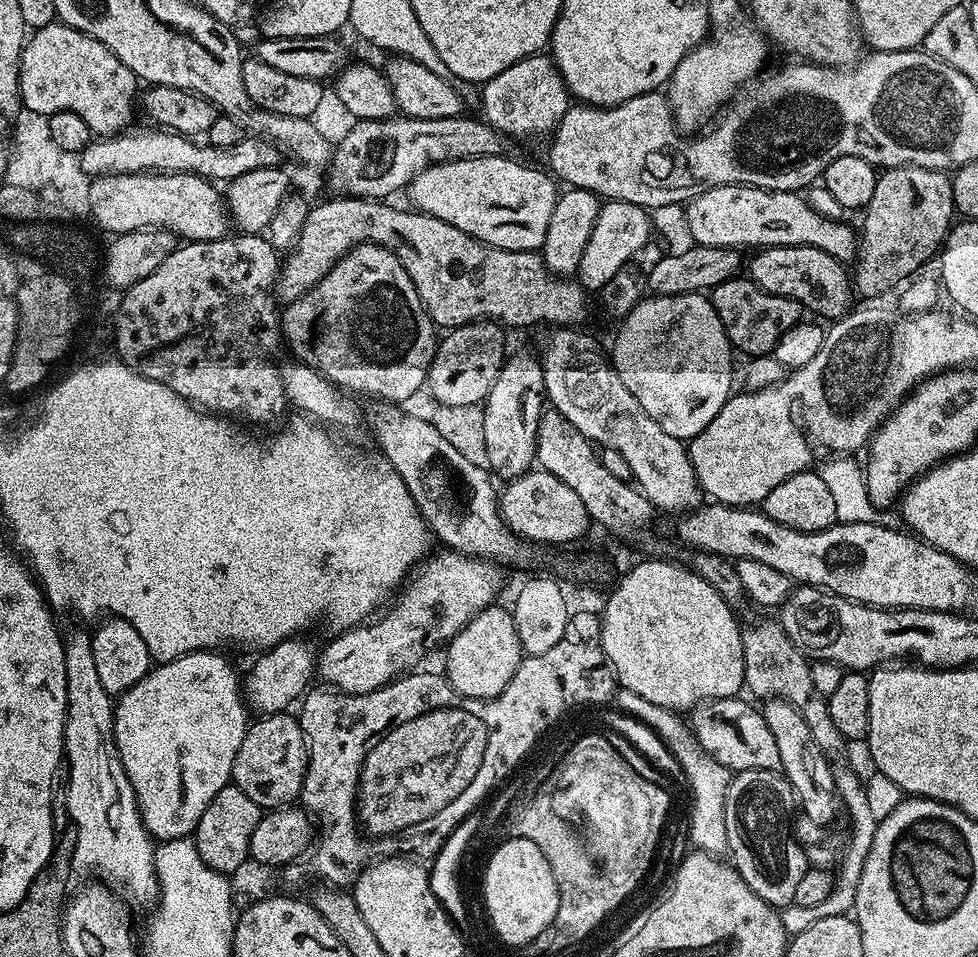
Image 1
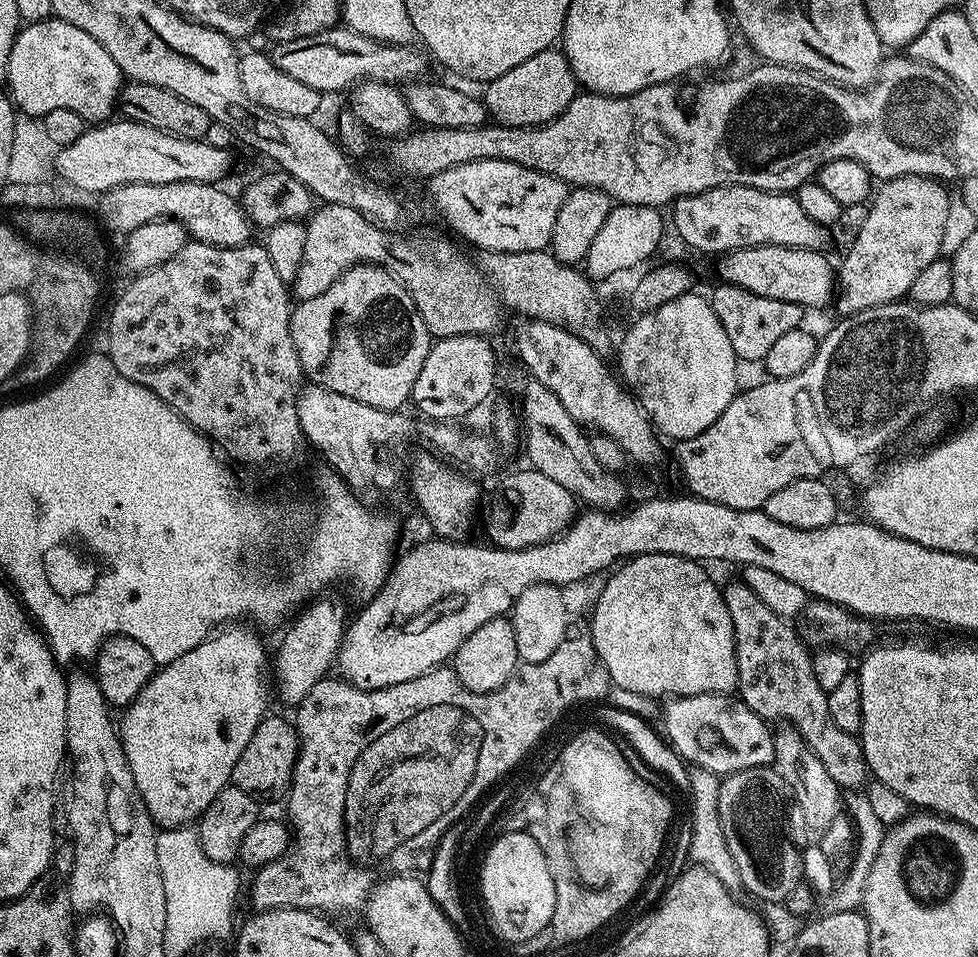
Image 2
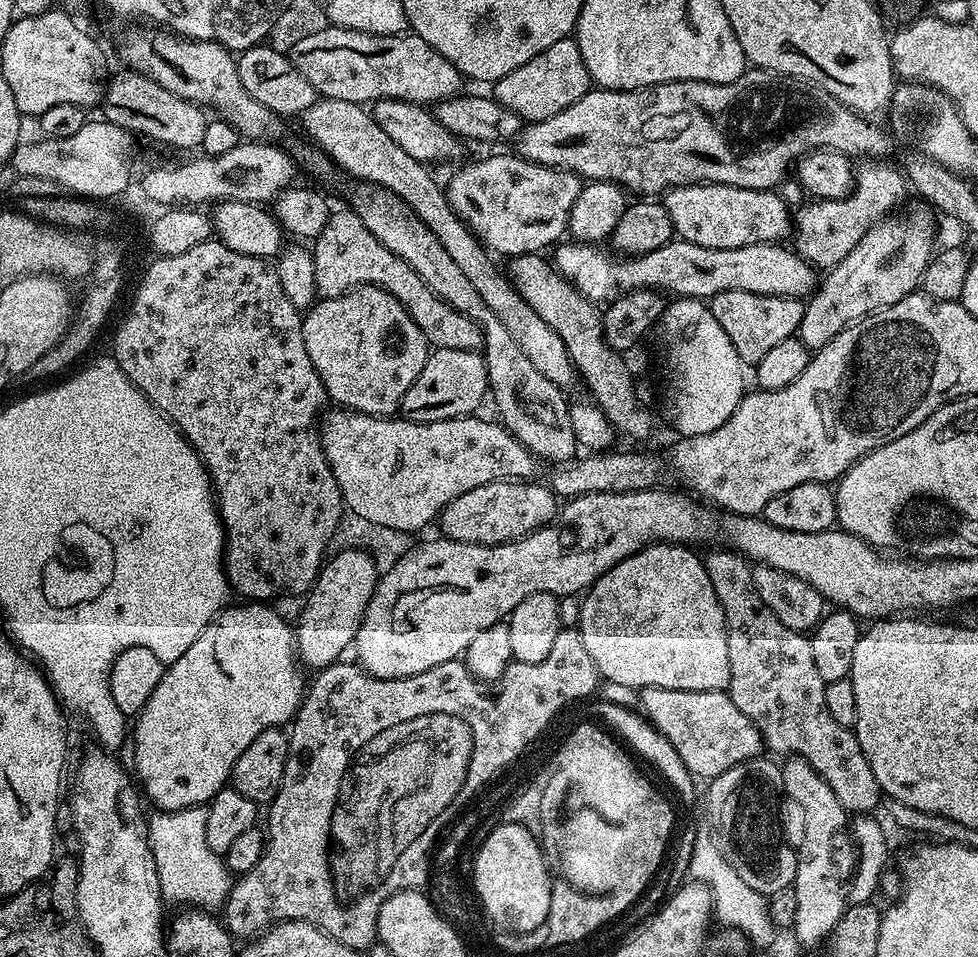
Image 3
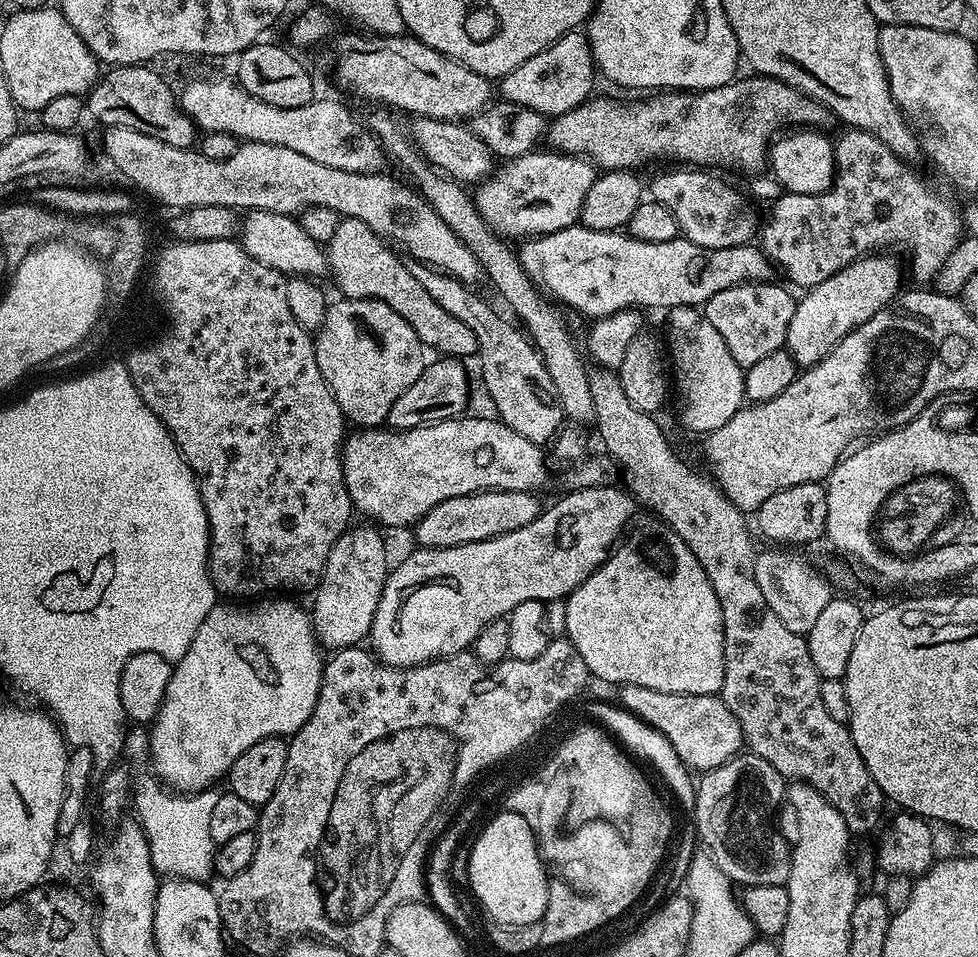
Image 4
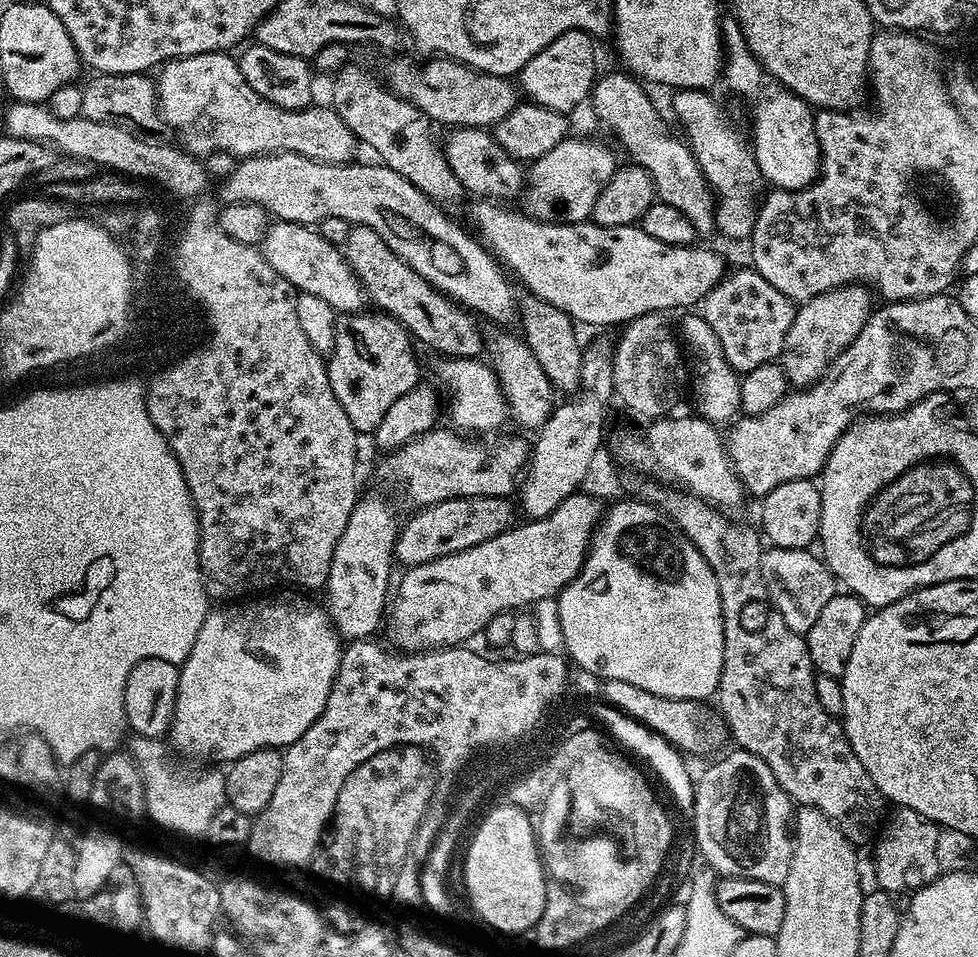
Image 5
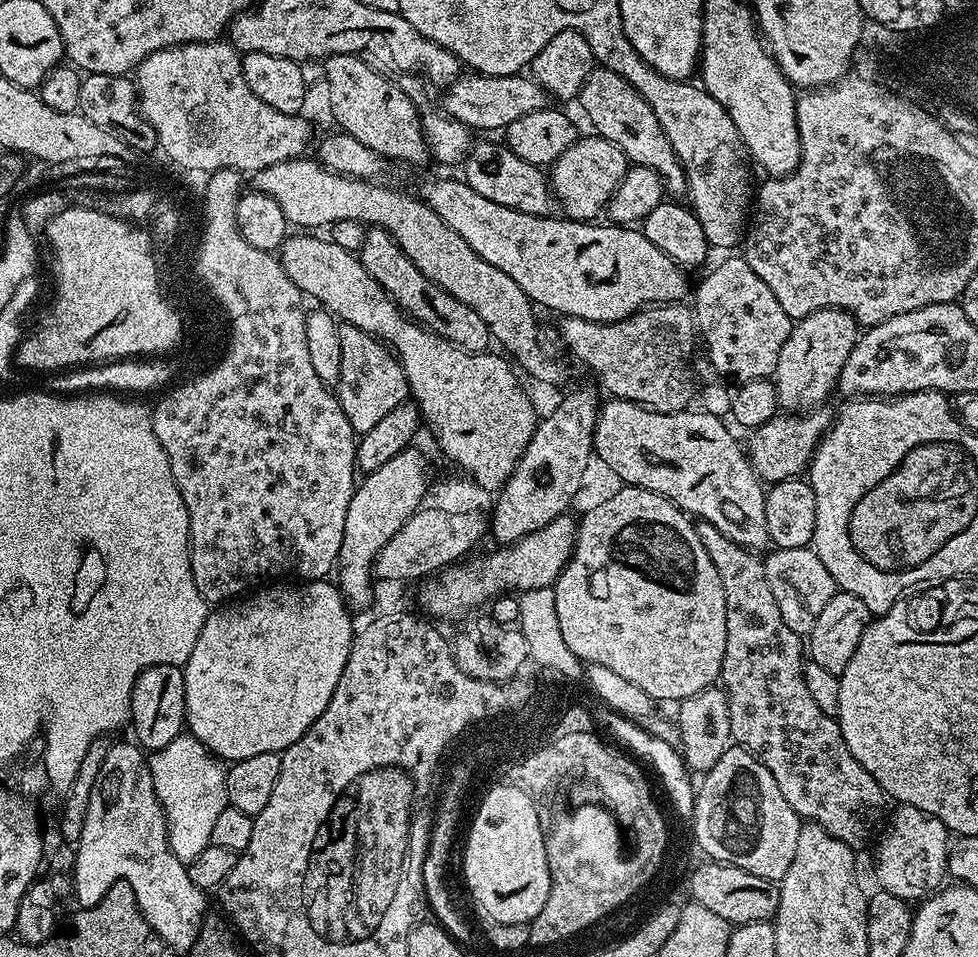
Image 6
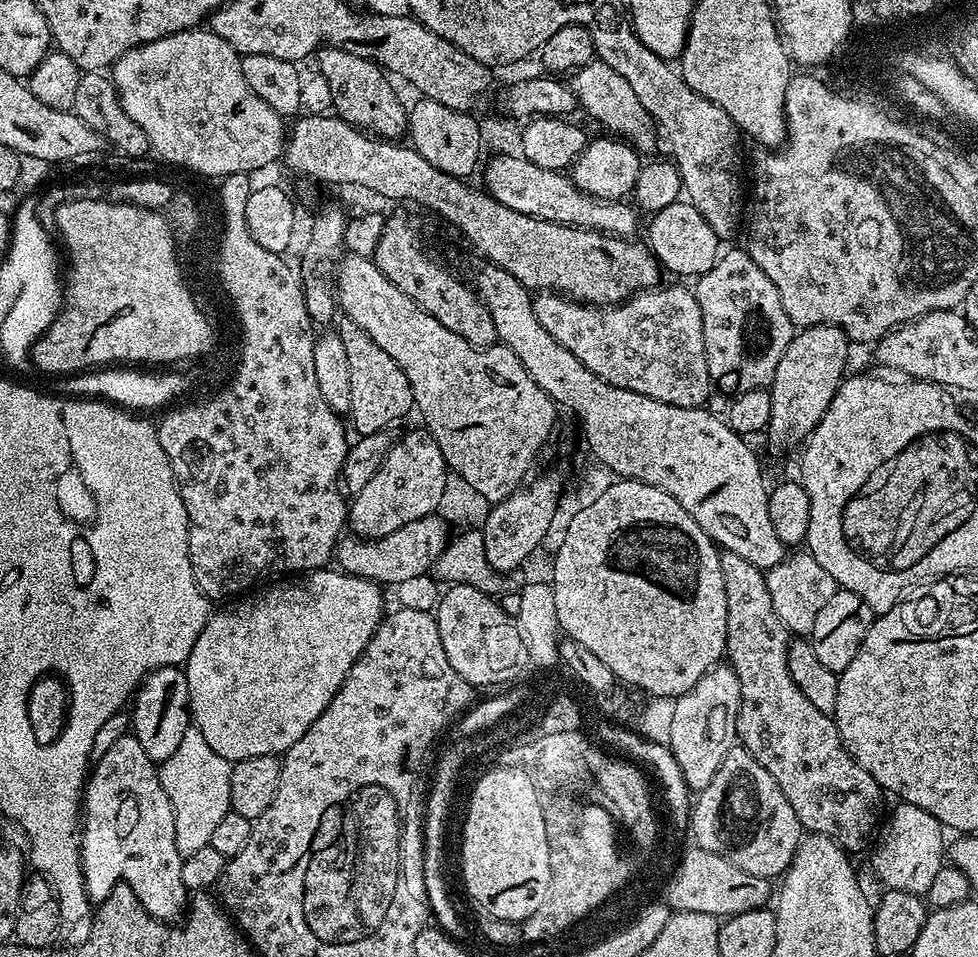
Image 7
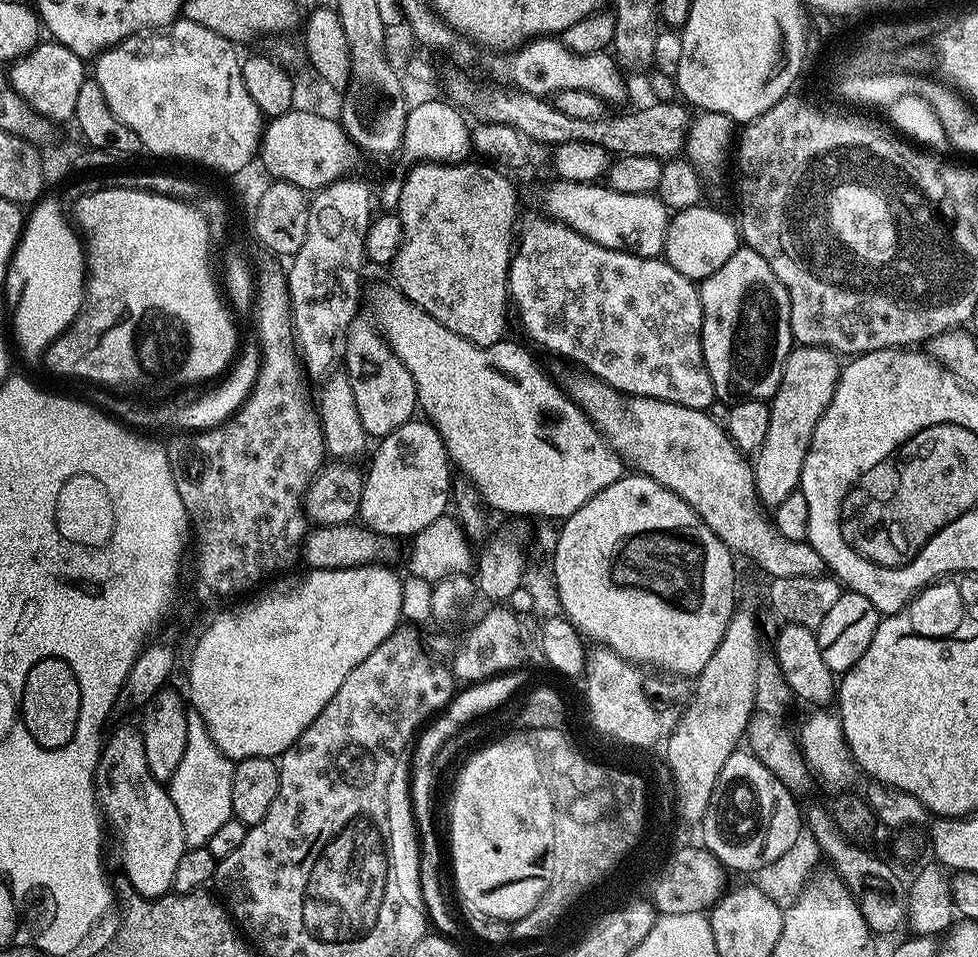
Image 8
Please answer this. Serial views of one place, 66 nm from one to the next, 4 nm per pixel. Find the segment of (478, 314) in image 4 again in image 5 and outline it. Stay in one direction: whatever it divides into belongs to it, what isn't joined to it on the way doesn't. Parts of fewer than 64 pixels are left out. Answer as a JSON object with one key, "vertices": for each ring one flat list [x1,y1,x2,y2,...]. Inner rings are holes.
{"vertices":[[488,326,483,329,486,360,493,372,495,372,500,389,504,392,504,401,508,403,511,419,517,420,524,428,531,430,540,429,554,407,554,387,547,377,537,358,531,353,530,346,512,330,505,330,500,326]]}

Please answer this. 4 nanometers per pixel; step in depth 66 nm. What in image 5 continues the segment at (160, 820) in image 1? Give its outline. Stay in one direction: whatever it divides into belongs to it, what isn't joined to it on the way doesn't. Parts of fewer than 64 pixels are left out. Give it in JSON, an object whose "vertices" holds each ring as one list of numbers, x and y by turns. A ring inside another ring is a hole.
{"vertices":[[296,590,287,594,260,594,209,611,190,654,179,665,172,725,166,733,177,753,189,752,192,758,209,756,212,762,231,762,256,748,283,750,314,726,326,706,326,698,330,698,340,665,342,637,325,605,315,604,308,596,311,595]]}

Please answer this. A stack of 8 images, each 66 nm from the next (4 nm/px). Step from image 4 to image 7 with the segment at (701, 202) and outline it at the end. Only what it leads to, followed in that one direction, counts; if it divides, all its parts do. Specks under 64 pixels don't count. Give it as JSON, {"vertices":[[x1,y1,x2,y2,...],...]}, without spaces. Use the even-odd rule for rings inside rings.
{"vertices":[[597,58,591,64,582,66,578,71,571,73,570,87,582,112,584,108,585,114,590,119,597,120,608,131,605,133,611,134,616,138,623,138,641,154,647,154,647,152,655,150,656,136,658,137,656,121,648,113,646,106,642,106,642,102,638,102,638,97,634,95,634,86,630,86,630,82,626,82,626,78,622,78,622,74,617,74,614,70,610,70,610,66,606,66,603,59]]}

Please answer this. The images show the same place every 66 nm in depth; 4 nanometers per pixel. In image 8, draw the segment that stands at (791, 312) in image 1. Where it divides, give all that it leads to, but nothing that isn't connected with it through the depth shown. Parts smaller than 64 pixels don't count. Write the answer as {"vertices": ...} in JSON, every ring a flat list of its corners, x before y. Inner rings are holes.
{"vertices":[[737,248,723,266,714,270,705,280,699,281,702,302,702,354,710,382,716,391,717,401,739,402,742,400,771,401,772,395,782,382,782,370,786,358,792,352,792,323,790,322,790,298,786,286,778,282,774,270,754,249]]}

